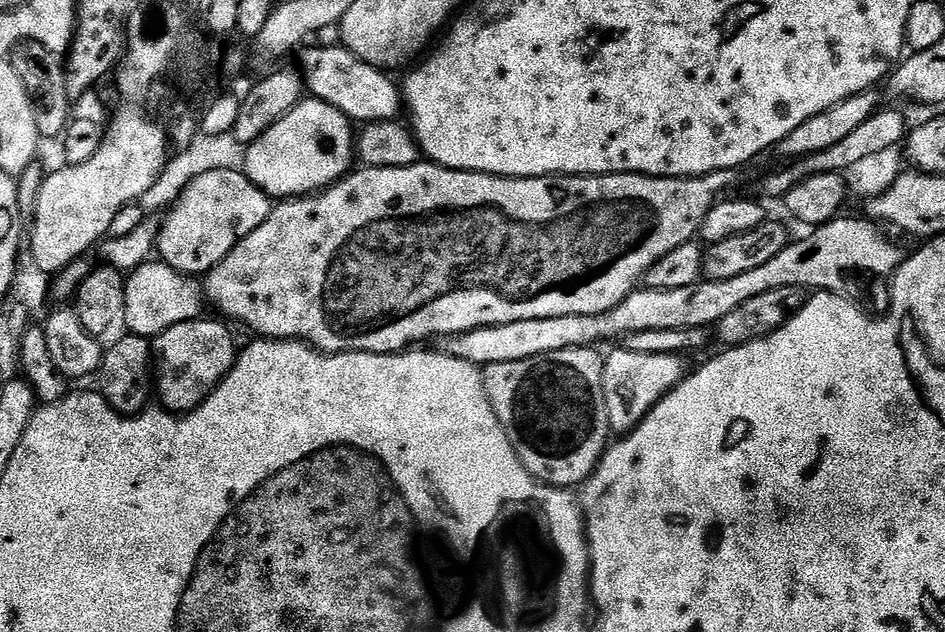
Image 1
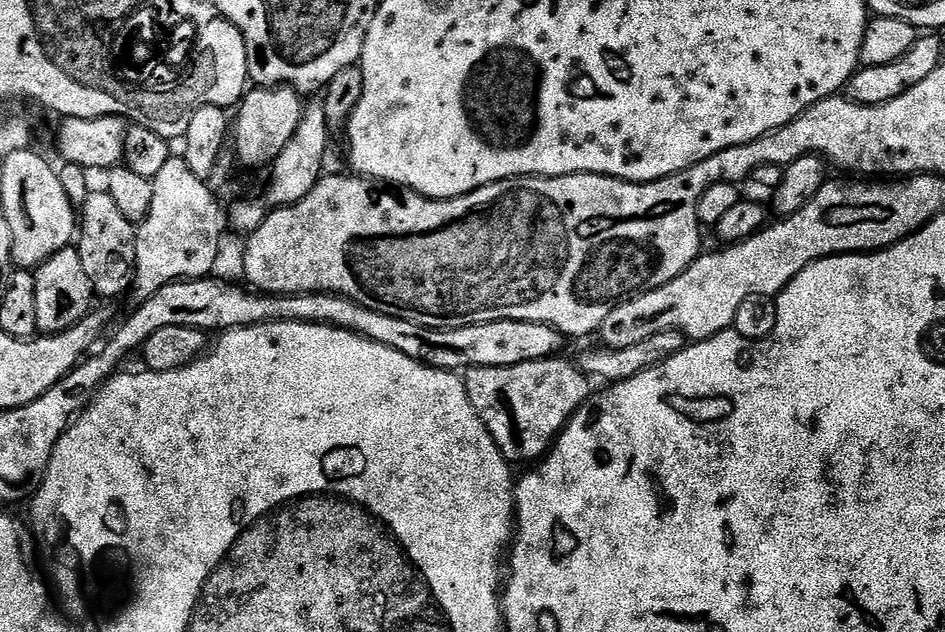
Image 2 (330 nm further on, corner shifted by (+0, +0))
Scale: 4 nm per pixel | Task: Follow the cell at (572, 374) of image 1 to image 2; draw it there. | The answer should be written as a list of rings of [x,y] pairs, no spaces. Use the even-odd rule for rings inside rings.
[[[565,358],[518,362],[514,366],[478,366],[467,369],[462,379],[464,389],[486,430],[494,438],[498,450],[510,462],[536,460],[548,455],[548,449],[560,437],[560,431],[568,425],[568,419],[593,395],[593,381],[575,363]]]

